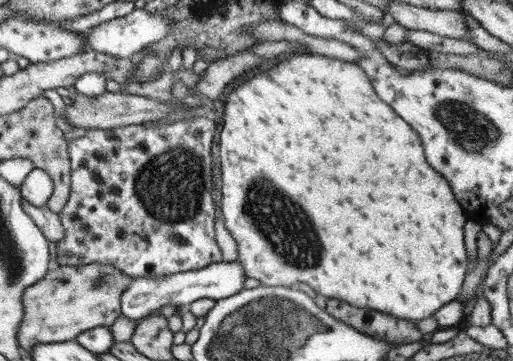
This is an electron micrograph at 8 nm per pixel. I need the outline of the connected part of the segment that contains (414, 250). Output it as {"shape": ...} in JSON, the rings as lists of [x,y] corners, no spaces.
{"shape":[[[290,53],[285,57],[285,60],[280,61],[278,65],[274,65],[267,71],[256,73],[254,77],[242,81],[238,87],[234,87],[230,91],[230,95],[226,95],[224,99],[226,102],[224,109],[224,127],[220,131],[220,158],[222,159],[222,197],[221,212],[225,219],[226,231],[232,235],[232,239],[236,241],[236,248],[238,250],[238,261],[243,265],[245,274],[252,279],[258,279],[264,286],[282,286],[282,287],[297,287],[300,283],[307,283],[318,294],[325,295],[328,299],[336,298],[342,299],[350,305],[356,305],[356,307],[370,307],[370,309],[376,309],[376,311],[382,311],[382,313],[392,313],[394,317],[400,319],[407,319],[413,322],[417,322],[420,319],[426,319],[426,317],[432,317],[436,310],[439,310],[442,306],[445,306],[450,301],[458,299],[458,295],[461,293],[462,283],[464,283],[464,277],[469,271],[468,257],[465,247],[465,228],[470,225],[470,221],[467,217],[467,213],[460,207],[460,204],[454,199],[452,191],[450,191],[450,185],[444,177],[440,177],[438,171],[430,169],[430,165],[426,163],[426,157],[424,157],[424,151],[422,151],[422,143],[420,143],[420,137],[418,133],[404,121],[400,119],[376,93],[374,93],[373,85],[367,73],[355,62],[343,62],[342,60],[335,60],[326,56],[319,56],[312,53]]]}

